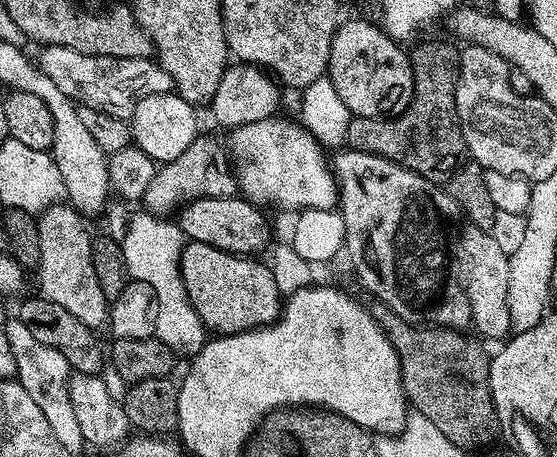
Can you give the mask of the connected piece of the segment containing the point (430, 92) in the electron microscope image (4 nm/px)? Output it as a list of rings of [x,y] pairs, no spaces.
[[[424,43],[417,45],[422,47],[414,46],[411,51],[413,96],[409,108],[401,115],[351,121],[345,138],[352,150],[390,159],[425,179],[441,181],[457,170],[466,154],[465,138],[455,105],[461,56],[458,48],[449,43]]]

